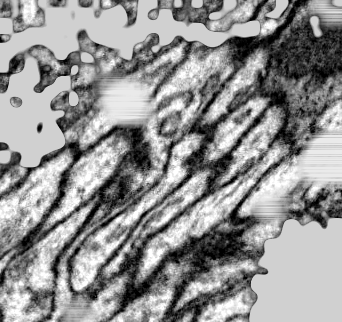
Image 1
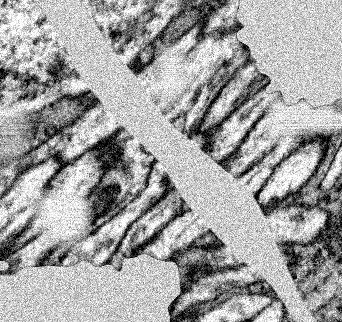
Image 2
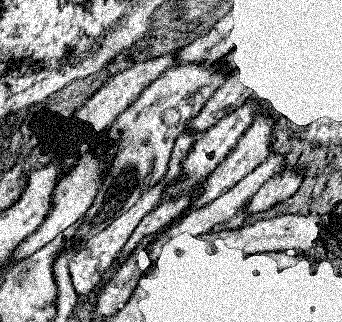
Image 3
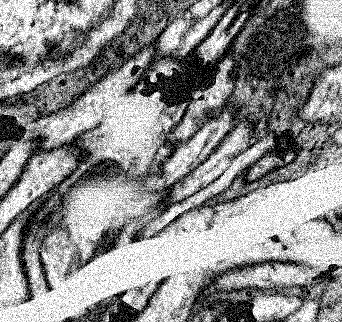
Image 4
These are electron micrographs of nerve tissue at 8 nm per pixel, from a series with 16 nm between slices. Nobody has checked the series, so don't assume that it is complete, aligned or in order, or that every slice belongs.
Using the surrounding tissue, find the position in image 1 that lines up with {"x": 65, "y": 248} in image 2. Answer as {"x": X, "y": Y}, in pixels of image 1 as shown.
{"x": 78, "y": 241}

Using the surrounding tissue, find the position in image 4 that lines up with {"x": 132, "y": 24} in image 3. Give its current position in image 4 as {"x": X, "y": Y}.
{"x": 125, "y": 9}

